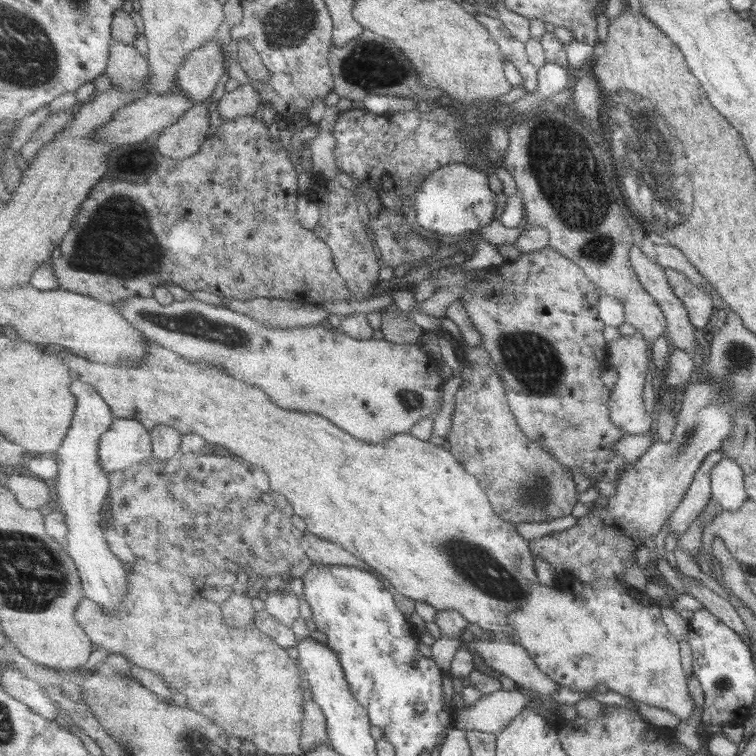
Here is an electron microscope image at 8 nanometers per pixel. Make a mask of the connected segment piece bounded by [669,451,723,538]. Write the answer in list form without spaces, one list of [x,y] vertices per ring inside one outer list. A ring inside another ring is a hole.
[[[719,451],[710,452],[698,471],[694,474],[694,479],[687,489],[682,501],[676,505],[674,511],[670,513],[669,530],[675,532],[680,538],[689,526],[703,512],[705,506],[711,498],[710,470],[720,459],[723,459]]]

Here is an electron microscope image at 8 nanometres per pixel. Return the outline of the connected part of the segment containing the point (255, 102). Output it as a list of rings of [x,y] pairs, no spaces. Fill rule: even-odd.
[[[246,84],[235,91],[226,92],[220,99],[217,110],[226,121],[256,114],[260,104],[263,104],[262,93],[253,84]]]

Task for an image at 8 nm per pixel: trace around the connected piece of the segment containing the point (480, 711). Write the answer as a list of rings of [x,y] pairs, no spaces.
[[[512,690],[485,695],[466,710],[455,709],[456,725],[462,730],[500,734],[529,706],[529,698]]]

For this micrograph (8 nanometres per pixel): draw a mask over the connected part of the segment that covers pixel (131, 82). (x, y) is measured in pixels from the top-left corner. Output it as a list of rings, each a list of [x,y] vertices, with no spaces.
[[[116,40],[112,43],[112,55],[106,74],[113,81],[112,84],[134,93],[152,79],[149,59],[144,58],[136,46]]]

